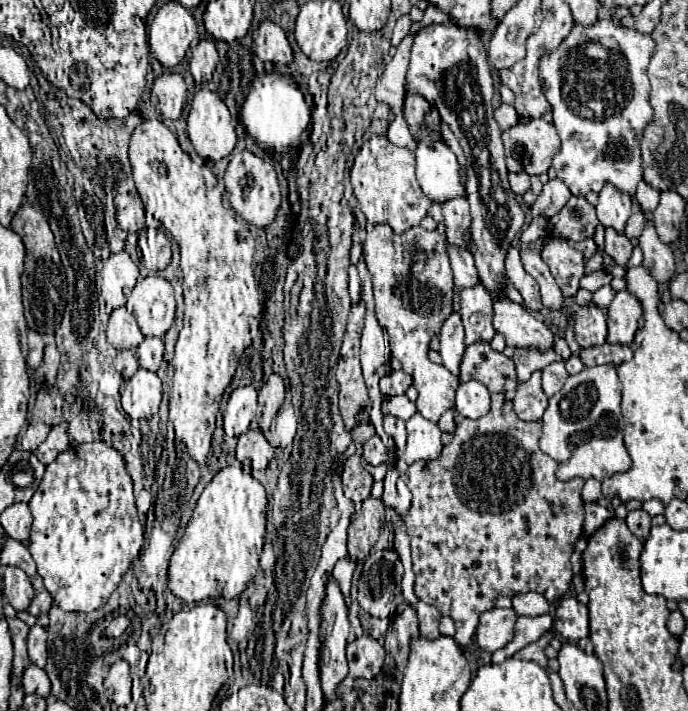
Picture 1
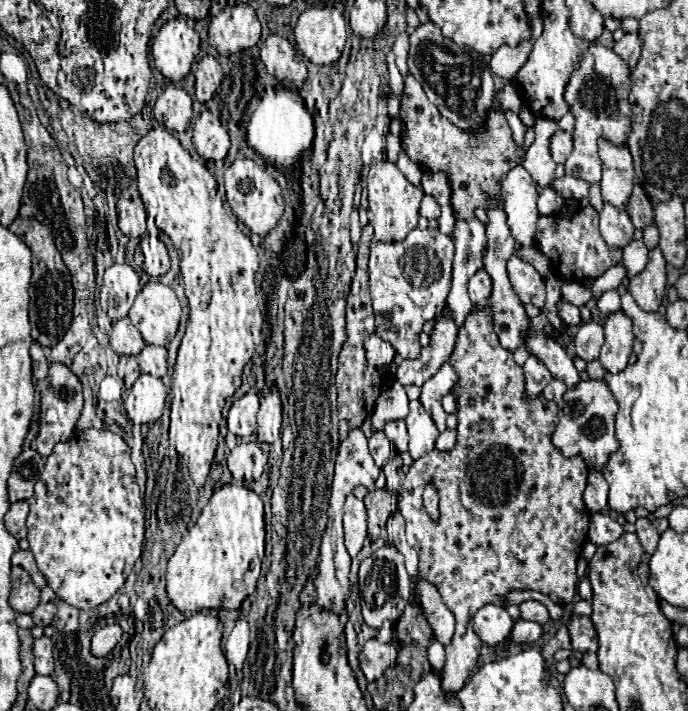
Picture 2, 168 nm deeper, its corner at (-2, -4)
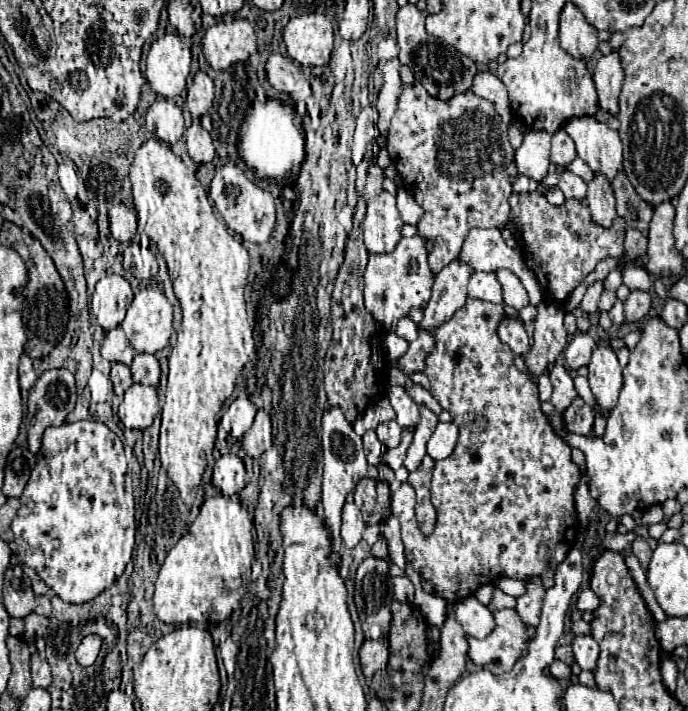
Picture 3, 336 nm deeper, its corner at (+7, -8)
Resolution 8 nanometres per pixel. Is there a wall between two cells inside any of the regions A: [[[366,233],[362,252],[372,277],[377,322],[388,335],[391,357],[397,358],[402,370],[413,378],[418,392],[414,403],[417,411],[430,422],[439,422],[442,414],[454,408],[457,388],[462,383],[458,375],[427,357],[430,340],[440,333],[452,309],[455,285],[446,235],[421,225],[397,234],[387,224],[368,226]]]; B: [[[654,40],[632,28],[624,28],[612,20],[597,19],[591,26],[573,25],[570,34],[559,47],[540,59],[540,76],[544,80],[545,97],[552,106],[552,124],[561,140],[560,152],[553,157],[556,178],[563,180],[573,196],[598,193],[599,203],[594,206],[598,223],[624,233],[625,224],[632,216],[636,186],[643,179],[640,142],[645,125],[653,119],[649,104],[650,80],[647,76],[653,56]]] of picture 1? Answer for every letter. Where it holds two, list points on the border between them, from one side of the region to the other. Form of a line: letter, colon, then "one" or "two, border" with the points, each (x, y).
A: one
B: two, border (598, 192), (608, 181), (620, 191), (627, 192), (633, 197)

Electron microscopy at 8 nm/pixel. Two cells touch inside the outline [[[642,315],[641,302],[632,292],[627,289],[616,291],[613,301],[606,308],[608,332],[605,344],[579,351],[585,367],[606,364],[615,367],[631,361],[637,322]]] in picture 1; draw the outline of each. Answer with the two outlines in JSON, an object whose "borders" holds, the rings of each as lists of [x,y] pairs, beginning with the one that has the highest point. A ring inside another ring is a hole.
{"borders":[[[[627,289],[616,291],[613,301],[606,308],[608,344],[633,346],[637,322],[643,315],[640,300]]],[[[605,344],[592,346],[588,349],[580,349],[579,357],[585,367],[612,364],[620,366],[633,358],[633,346],[620,346],[619,344]]]]}

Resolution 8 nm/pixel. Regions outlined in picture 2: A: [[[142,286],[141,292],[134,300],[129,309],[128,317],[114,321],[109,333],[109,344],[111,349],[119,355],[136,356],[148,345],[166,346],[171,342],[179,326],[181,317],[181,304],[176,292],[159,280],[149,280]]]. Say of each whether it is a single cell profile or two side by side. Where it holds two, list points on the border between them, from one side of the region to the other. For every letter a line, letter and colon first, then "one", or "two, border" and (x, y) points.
A: two, border (128, 316), (128, 319), (147, 345)

